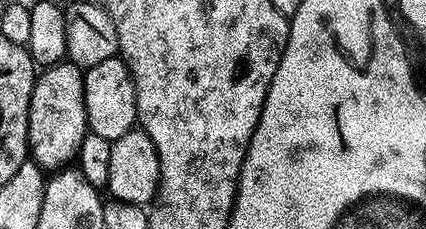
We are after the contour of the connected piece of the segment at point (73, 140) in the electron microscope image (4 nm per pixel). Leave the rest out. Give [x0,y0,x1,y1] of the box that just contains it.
[29,62,85,170]

